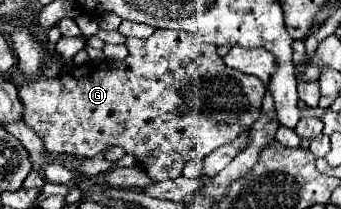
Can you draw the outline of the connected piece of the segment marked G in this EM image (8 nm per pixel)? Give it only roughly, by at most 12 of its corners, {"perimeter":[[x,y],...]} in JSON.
{"perimeter":[[183,31],[19,87],[49,153],[155,181],[235,141],[265,83]]}

